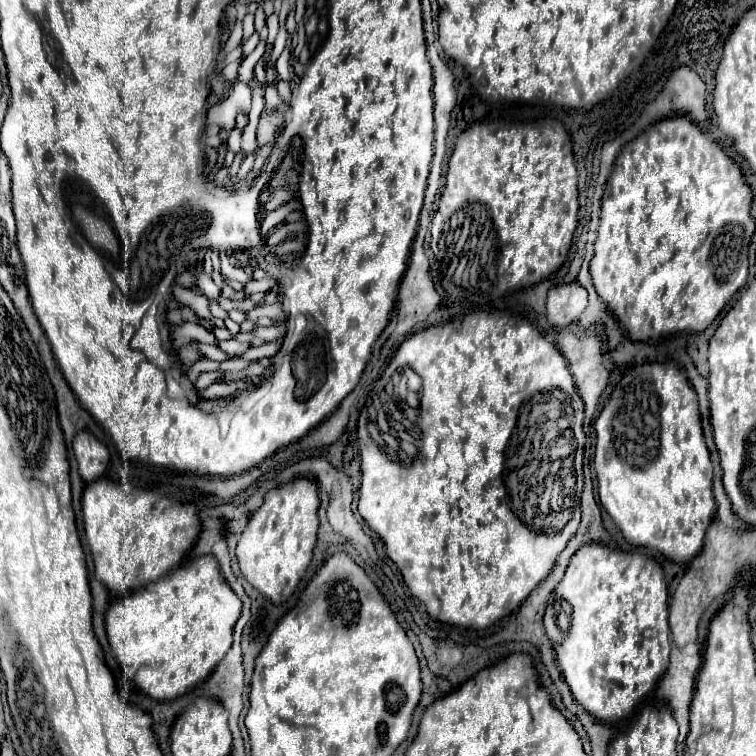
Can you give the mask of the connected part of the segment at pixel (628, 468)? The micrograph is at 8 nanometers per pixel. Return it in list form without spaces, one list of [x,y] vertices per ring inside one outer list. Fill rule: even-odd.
[[[645,363],[645,365],[625,369],[609,403],[597,417],[595,429],[597,429],[597,447],[595,447],[593,465],[595,465],[595,473],[597,473],[597,483],[599,483],[599,499],[601,499],[601,505],[607,509],[607,513],[611,515],[611,519],[615,521],[615,525],[621,529],[625,541],[629,545],[655,549],[655,551],[663,553],[667,559],[671,559],[673,563],[689,563],[701,551],[707,527],[711,525],[711,521],[715,517],[715,497],[713,497],[713,483],[711,483],[713,467],[711,467],[711,459],[709,459],[709,449],[703,441],[703,429],[701,429],[701,419],[699,419],[699,409],[697,409],[697,395],[693,391],[693,387],[689,385],[685,371],[681,367],[677,367],[675,363],[665,363],[665,365]]]

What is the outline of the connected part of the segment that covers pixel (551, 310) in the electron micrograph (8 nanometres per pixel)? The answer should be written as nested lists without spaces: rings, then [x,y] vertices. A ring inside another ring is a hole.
[[[569,283],[553,287],[547,297],[547,321],[553,327],[567,327],[579,321],[585,307],[587,307],[587,291],[581,285]]]

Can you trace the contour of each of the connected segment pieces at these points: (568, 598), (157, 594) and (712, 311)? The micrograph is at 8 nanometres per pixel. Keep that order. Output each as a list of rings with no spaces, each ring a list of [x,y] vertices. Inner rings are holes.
[[[587,543],[571,557],[565,577],[549,597],[545,629],[547,637],[553,641],[559,671],[565,683],[571,687],[573,699],[587,713],[591,713],[601,723],[617,723],[633,715],[637,705],[657,687],[657,681],[669,667],[671,629],[667,621],[667,583],[663,569],[657,563],[651,567],[651,559],[641,553],[610,548],[601,543]],[[557,603],[569,603],[573,631],[569,631],[571,627],[557,627],[571,625],[569,613],[557,613]]]
[[[205,555],[171,571],[157,583],[149,583],[149,587],[141,587],[112,602],[105,615],[105,629],[124,678],[151,699],[173,701],[213,673],[213,667],[217,667],[233,643],[233,627],[239,613],[241,601],[233,595],[225,579],[221,579],[221,571],[217,571],[213,557]]]
[[[673,117],[655,123],[647,131],[643,131],[637,139],[633,139],[623,147],[621,155],[615,161],[613,173],[605,185],[599,231],[595,241],[595,255],[591,259],[591,279],[597,289],[597,295],[607,303],[611,313],[619,319],[631,341],[651,341],[671,333],[701,333],[713,323],[713,319],[725,309],[729,299],[747,283],[747,275],[749,275],[747,249],[755,231],[755,221],[749,215],[749,209],[751,209],[751,189],[743,181],[741,169],[735,165],[733,159],[729,159],[723,153],[723,149],[713,139],[709,139],[709,135],[705,135],[695,123],[691,123],[691,119]]]

